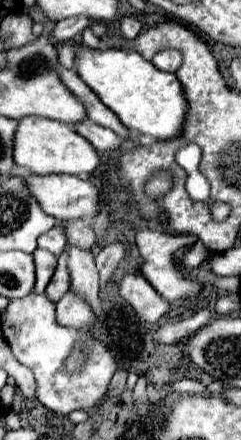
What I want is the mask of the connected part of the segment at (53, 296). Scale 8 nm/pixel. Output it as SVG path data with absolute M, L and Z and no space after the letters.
M68 252L58 256L58 268L56 274L52 276L52 282L46 288L46 296L50 302L58 302L68 290L70 290L70 282L68 282L68 270L66 270L66 260L68 260Z

